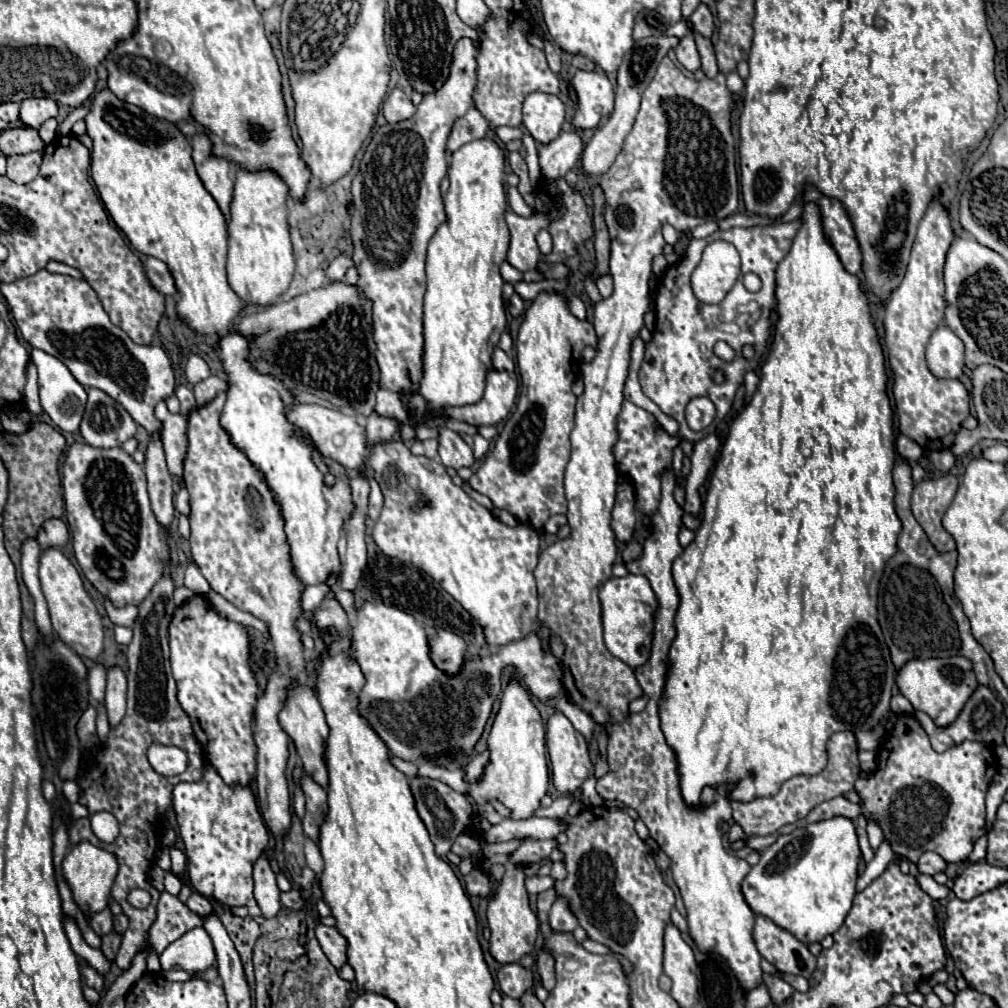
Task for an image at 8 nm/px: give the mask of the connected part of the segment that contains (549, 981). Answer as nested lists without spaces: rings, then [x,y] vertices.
[[[545,949],[539,951],[537,955],[537,971],[541,975],[541,983],[547,991],[551,991],[555,987],[555,969],[553,969],[553,955]]]

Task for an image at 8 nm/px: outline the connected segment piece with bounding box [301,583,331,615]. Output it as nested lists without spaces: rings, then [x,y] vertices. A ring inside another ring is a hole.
[[[327,583],[311,585],[311,587],[307,587],[307,589],[303,591],[303,599],[301,599],[301,603],[303,603],[303,609],[305,609],[307,615],[309,615],[311,611],[315,611],[315,607],[323,601],[323,597],[327,595],[327,591],[331,591],[331,587],[329,587]]]

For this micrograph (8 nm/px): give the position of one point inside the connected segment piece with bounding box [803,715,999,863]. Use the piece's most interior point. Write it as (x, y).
(923, 801)

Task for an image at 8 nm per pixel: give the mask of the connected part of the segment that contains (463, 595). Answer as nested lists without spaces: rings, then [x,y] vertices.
[[[391,439],[387,443],[375,443],[367,451],[369,453],[363,459],[363,465],[357,469],[347,469],[347,477],[359,473],[365,473],[365,477],[373,475],[383,491],[385,505],[373,529],[377,547],[387,557],[413,563],[417,569],[431,575],[479,621],[491,645],[505,645],[509,641],[525,637],[537,623],[537,587],[533,569],[540,553],[539,531],[527,525],[503,525],[493,513],[489,513],[461,487],[457,487],[439,461],[413,455],[403,441]]]

